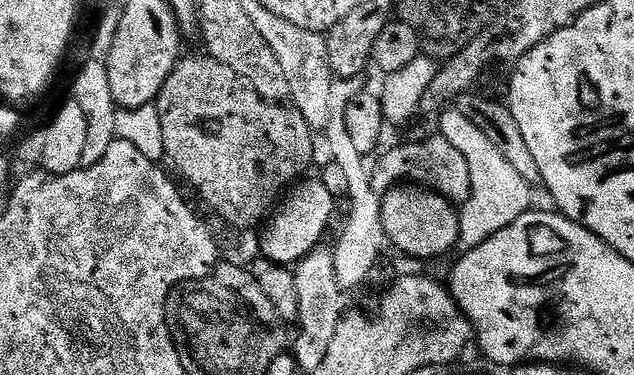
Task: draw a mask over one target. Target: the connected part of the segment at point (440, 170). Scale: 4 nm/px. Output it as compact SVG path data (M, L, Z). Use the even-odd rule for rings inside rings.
M435 137L426 139L423 143L410 143L407 147L398 147L390 151L378 163L376 170L370 176L370 184L378 195L387 195L392 188L402 185L421 185L431 191L436 191L455 205L467 203L472 193L472 177L468 169L468 161L456 145L446 139Z

